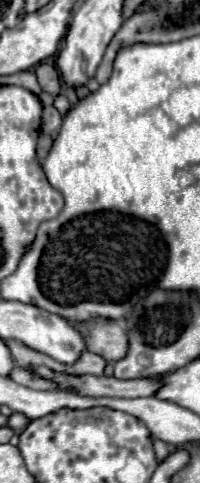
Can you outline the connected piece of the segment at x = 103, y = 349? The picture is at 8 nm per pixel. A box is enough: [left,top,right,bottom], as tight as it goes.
[76,318,128,362]

